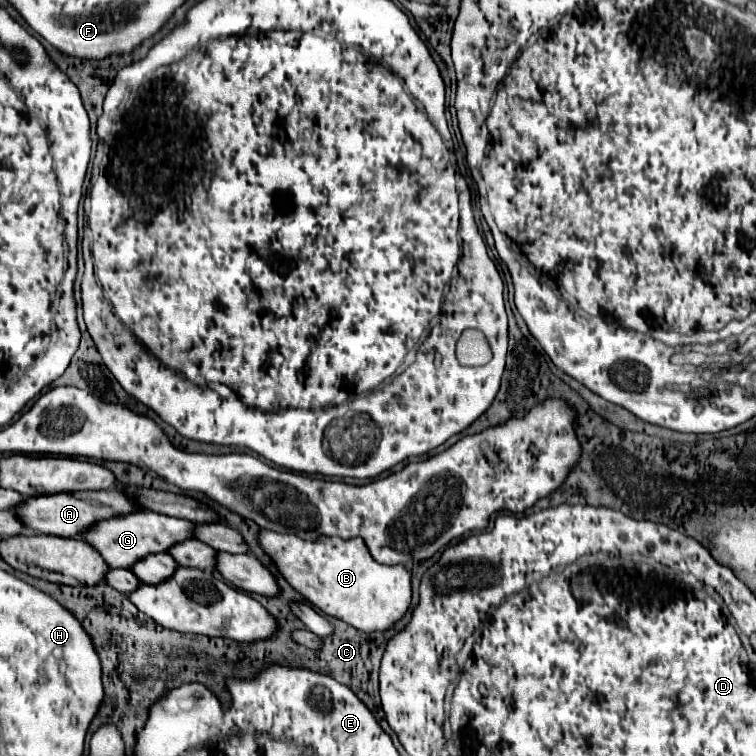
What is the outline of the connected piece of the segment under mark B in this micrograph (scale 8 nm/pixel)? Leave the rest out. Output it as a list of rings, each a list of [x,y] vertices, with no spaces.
[[[273,531],[259,533],[261,547],[275,559],[283,577],[305,599],[317,605],[323,613],[337,617],[359,631],[387,631],[401,621],[411,605],[411,573],[403,567],[385,567],[369,559],[363,539],[331,539],[321,537],[315,543],[297,535],[281,535]]]

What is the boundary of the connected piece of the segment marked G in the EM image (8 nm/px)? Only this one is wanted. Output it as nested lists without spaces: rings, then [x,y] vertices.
[[[141,511],[141,513],[133,513],[129,517],[101,521],[95,527],[91,527],[91,531],[85,531],[85,535],[81,535],[81,537],[87,543],[93,543],[97,547],[97,551],[101,551],[103,559],[113,569],[129,569],[137,561],[145,559],[147,555],[167,553],[173,545],[193,539],[195,537],[193,529],[195,529],[193,523],[189,523],[187,519],[177,519],[177,517],[169,517],[169,515],[161,515],[161,513],[153,513],[153,511]]]

